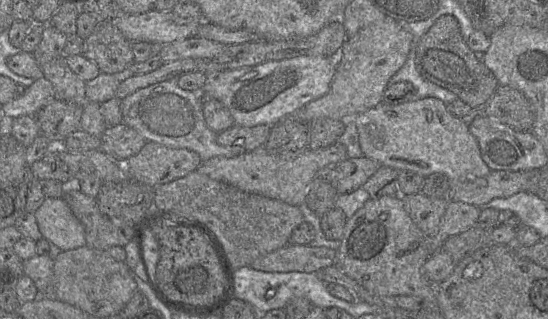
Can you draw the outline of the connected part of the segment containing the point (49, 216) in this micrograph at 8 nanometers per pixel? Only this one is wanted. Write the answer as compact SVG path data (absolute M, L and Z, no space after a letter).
M46 198L34 215L42 236L62 251L86 245L85 228L63 198Z

